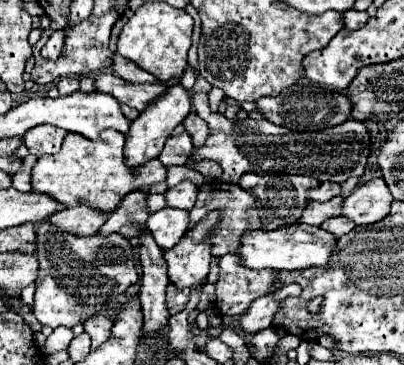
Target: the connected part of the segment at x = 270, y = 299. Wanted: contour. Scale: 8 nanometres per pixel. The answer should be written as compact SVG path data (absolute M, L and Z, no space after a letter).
M285 284L283 288L271 292L271 294L265 294L261 298L257 298L251 308L247 310L247 314L241 316L241 328L249 334L255 334L259 330L265 330L271 326L273 322L273 316L277 314L281 302L287 298L287 296L301 296L303 288L301 286L295 286L293 284Z

